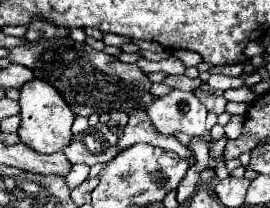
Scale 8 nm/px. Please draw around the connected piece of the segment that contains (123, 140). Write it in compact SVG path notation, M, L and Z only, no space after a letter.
M134 109L132 115L128 115L128 123L120 137L120 149L132 147L134 143L148 143L154 147L162 147L166 151L178 153L184 159L190 155L188 149L182 147L176 137L160 137L160 133L156 133L156 129L152 129L152 123L140 109Z

